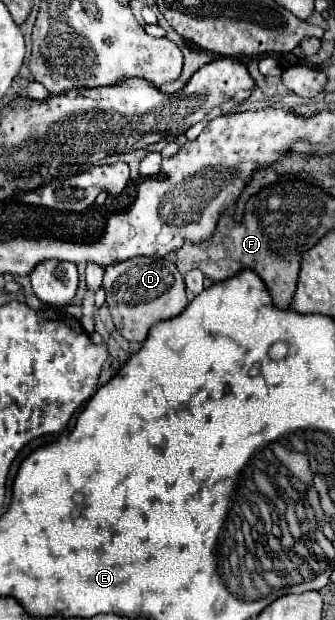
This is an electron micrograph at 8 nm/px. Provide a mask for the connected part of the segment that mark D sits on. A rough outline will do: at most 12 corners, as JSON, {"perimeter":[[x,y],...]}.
{"perimeter":[[170,258],[104,270],[116,330],[144,342],[188,306]]}

